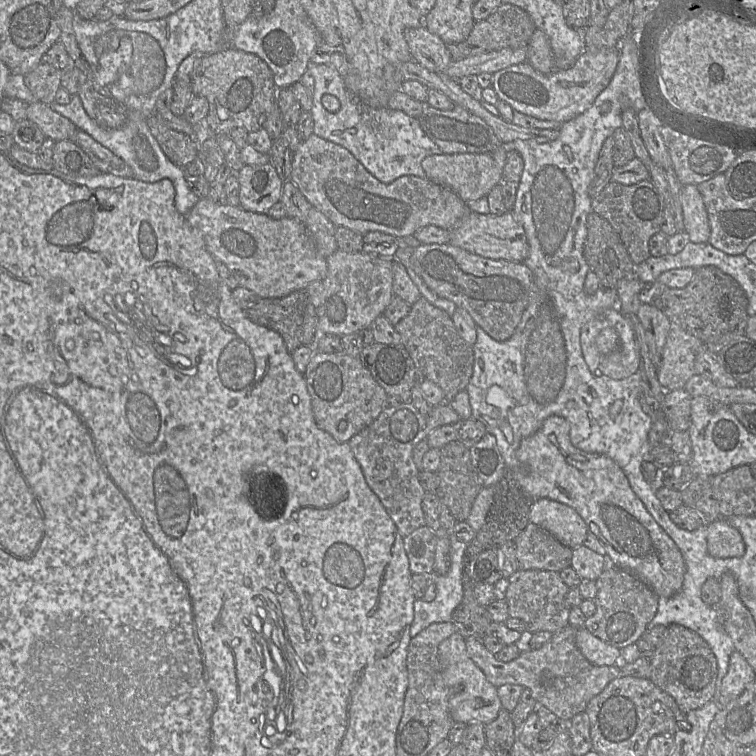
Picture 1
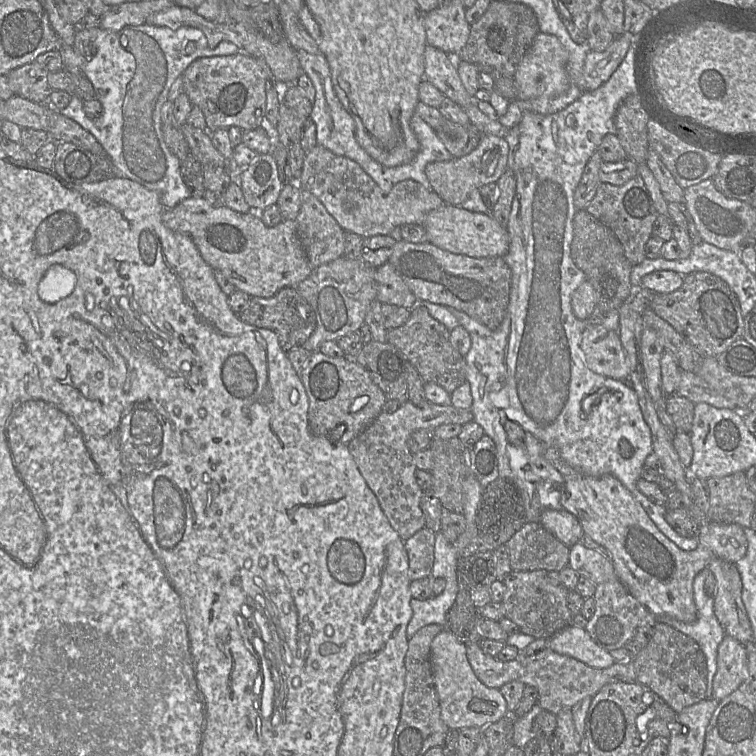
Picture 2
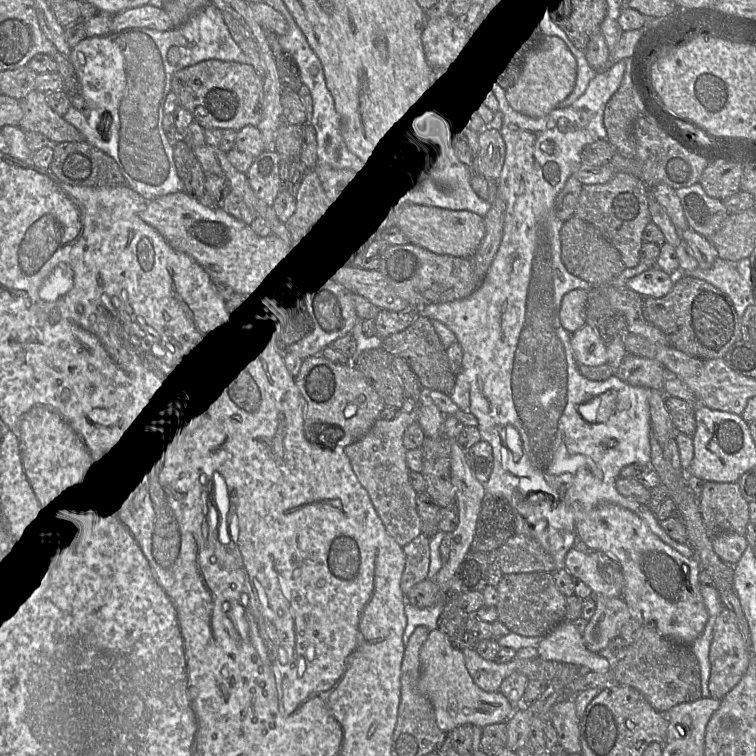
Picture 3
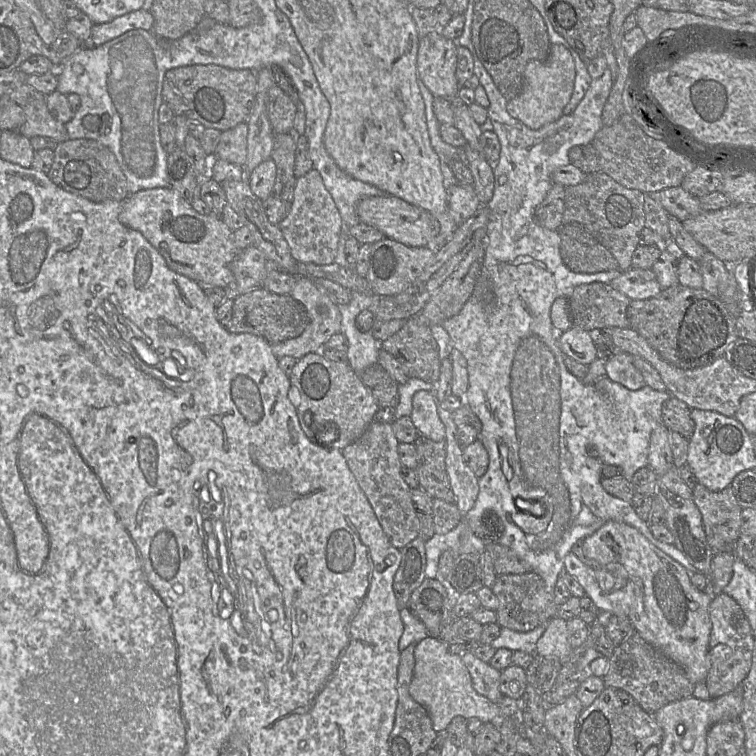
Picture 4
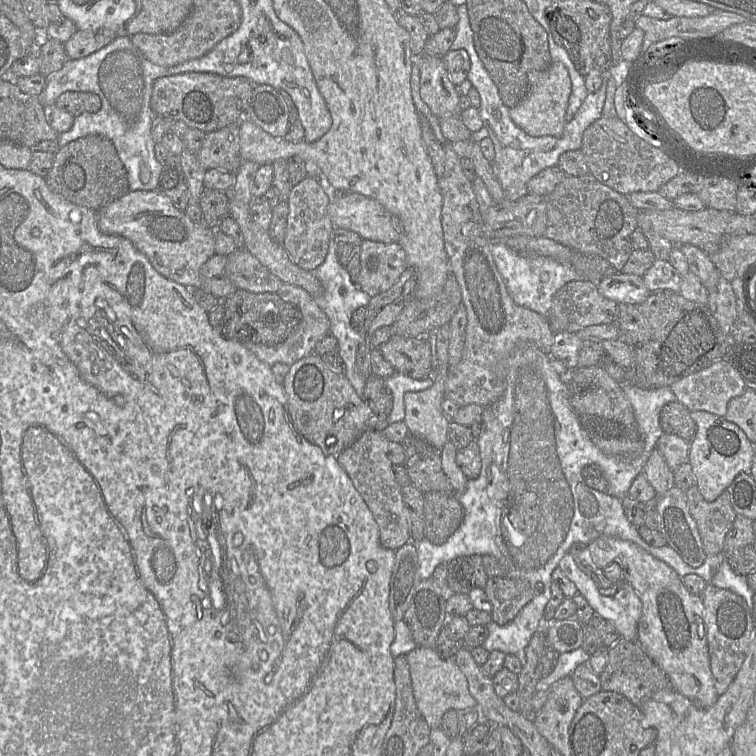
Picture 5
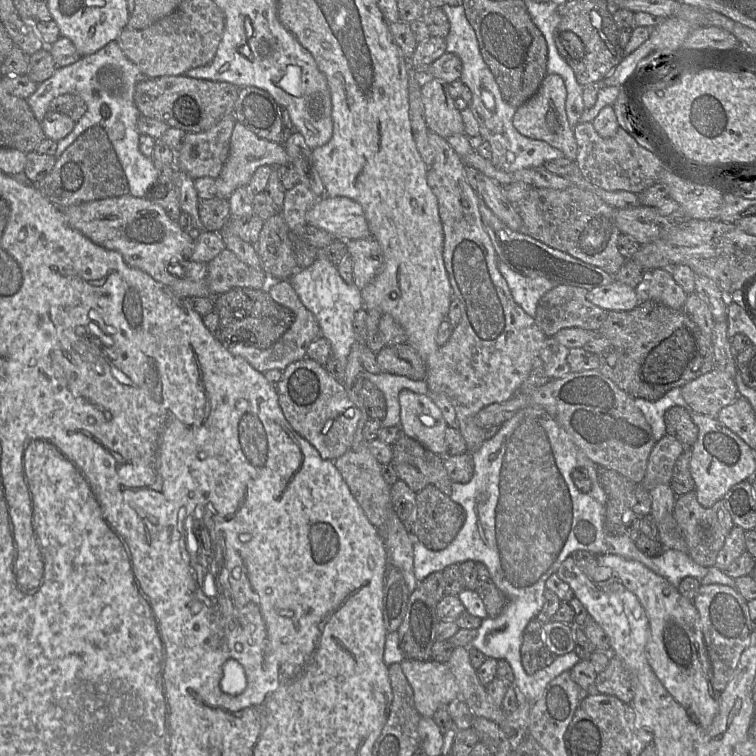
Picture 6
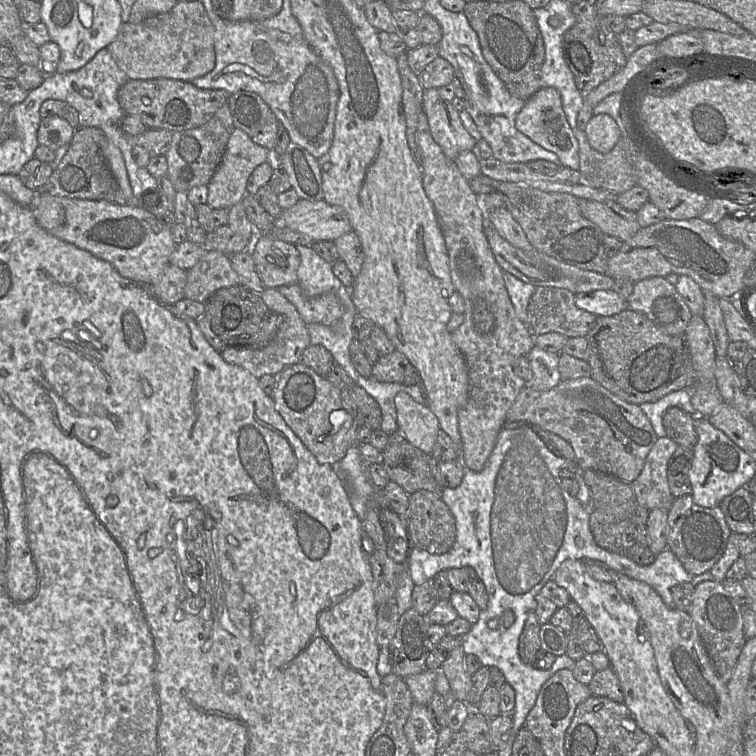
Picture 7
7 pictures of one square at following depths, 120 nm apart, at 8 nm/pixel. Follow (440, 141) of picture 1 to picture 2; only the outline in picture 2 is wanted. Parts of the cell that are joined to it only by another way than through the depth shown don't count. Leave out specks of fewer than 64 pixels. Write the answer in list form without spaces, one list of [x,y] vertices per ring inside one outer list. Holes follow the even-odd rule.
[[[445,120],[441,126],[433,129],[454,158],[471,153],[476,149],[483,136],[472,123],[461,125]]]

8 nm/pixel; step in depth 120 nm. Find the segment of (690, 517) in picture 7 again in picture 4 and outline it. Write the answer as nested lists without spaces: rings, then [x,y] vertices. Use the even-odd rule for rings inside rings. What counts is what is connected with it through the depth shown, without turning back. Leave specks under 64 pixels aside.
[[[697,484],[692,490],[693,499],[701,512],[702,522],[709,546],[714,553],[733,551],[733,544],[740,537],[742,508],[732,488],[712,492]]]

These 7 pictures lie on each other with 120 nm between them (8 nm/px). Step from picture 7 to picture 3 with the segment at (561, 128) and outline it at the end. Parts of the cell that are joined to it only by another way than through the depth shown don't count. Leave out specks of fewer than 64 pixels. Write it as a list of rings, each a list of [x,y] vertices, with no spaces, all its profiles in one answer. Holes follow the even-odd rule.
[[[546,36],[525,62],[515,84],[507,89],[507,99],[510,107],[528,117],[540,118],[557,109],[560,102],[565,100],[573,91],[577,79],[577,61],[565,42],[558,36]]]

